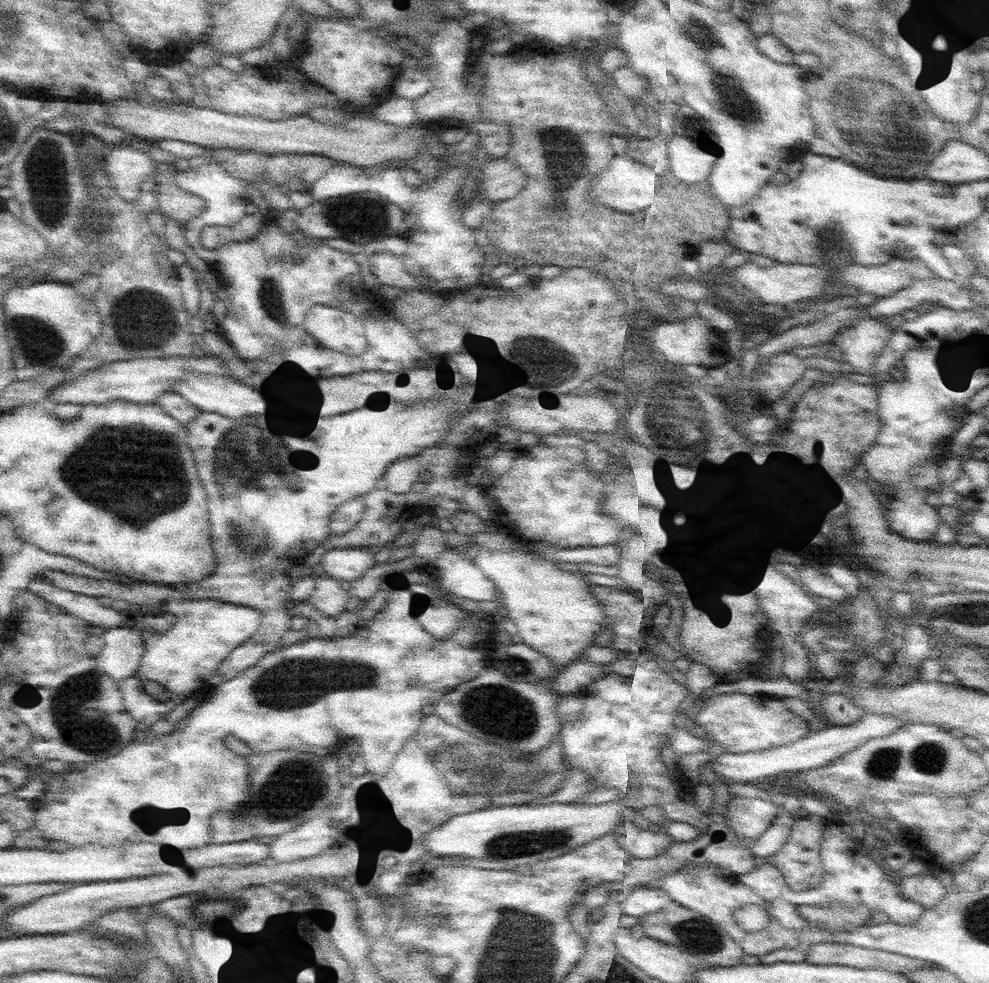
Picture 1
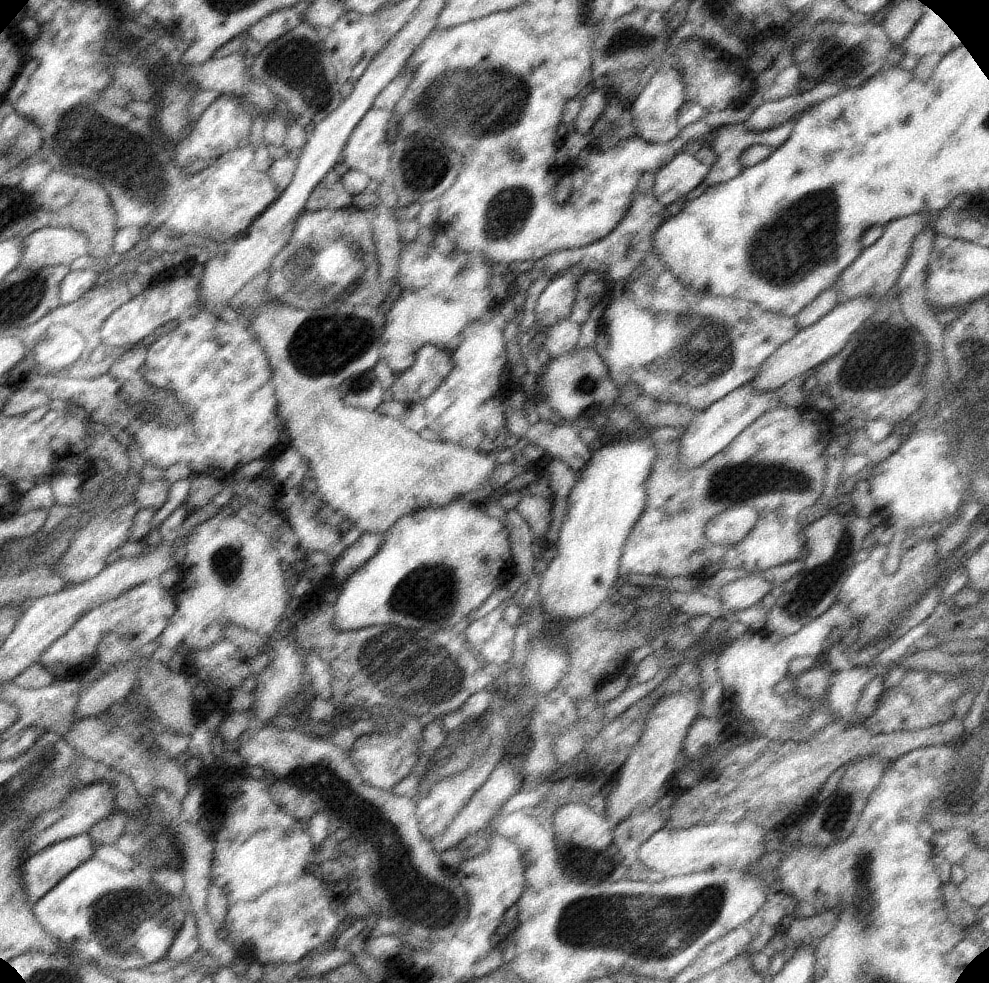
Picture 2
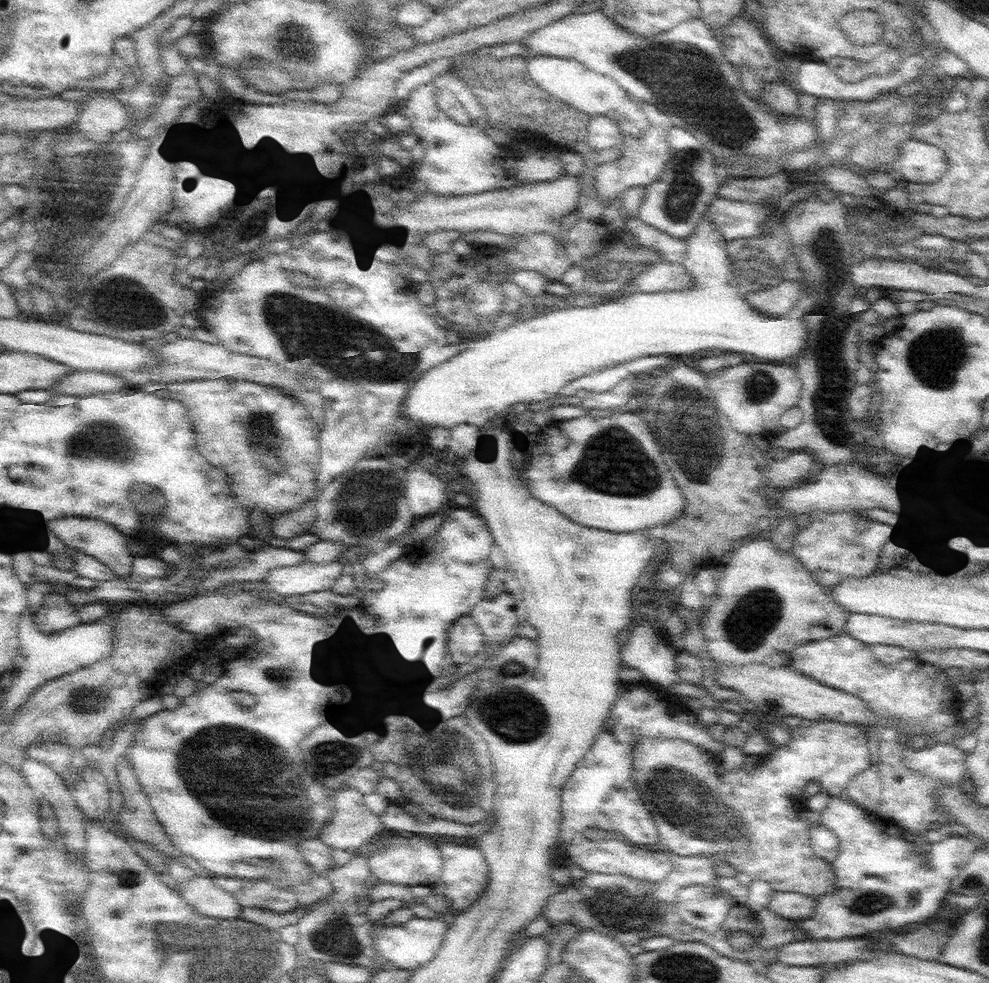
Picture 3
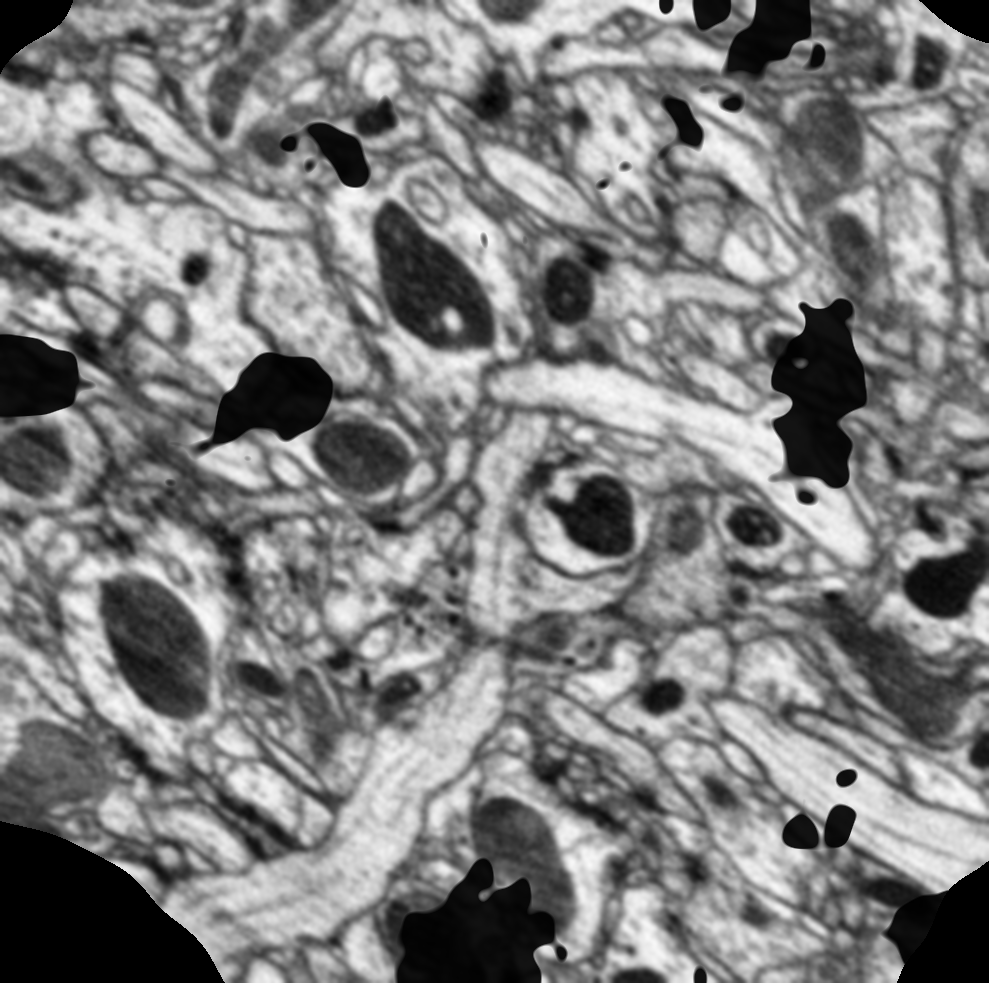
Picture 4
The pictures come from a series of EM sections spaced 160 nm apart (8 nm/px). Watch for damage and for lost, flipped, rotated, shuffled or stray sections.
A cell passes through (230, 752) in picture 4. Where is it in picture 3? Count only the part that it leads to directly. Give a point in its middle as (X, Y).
(354, 825)

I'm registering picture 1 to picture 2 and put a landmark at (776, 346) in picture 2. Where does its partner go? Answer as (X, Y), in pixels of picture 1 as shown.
(197, 407)

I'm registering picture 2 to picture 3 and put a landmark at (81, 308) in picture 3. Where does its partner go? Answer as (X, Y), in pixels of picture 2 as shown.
(906, 327)

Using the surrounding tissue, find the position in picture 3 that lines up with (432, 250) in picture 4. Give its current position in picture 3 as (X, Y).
(321, 315)

